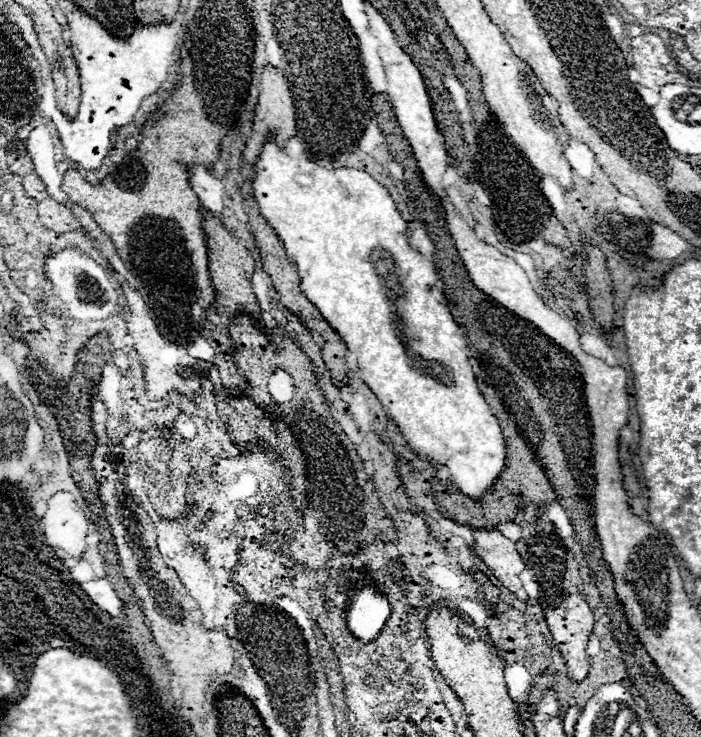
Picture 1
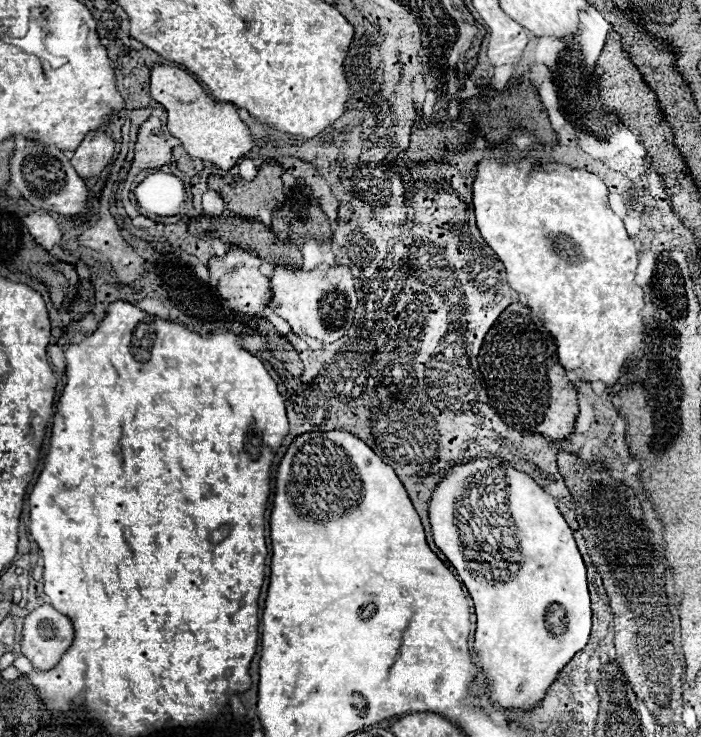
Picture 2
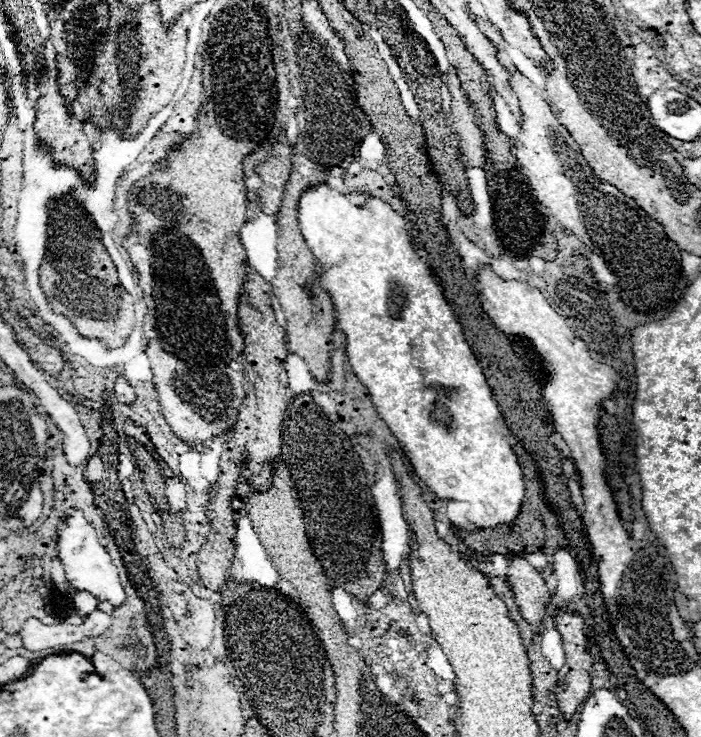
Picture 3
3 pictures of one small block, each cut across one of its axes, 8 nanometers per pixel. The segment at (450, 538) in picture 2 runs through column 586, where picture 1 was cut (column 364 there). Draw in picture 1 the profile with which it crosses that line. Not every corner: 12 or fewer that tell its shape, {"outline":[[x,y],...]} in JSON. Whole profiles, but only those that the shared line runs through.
{"outline":[[364,588],[352,600],[348,626],[368,642],[380,632],[390,606]]}

